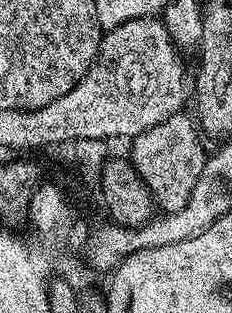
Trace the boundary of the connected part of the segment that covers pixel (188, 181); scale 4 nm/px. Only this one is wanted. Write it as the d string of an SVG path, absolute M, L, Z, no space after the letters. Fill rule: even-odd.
M185 112L167 116L162 122L147 128L147 132L132 138L130 146L133 147L127 151L129 161L149 189L154 203L166 214L179 212L179 208L191 200L191 188L195 188L195 180L199 180L205 167L207 150L201 147L197 139L198 127L190 118Z

